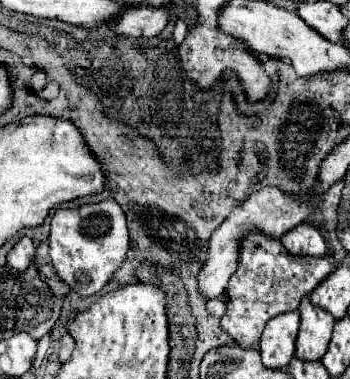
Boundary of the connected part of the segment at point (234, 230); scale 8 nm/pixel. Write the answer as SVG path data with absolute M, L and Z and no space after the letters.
M262 188L254 194L250 194L226 220L224 224L220 224L212 238L210 238L210 250L208 250L208 260L204 264L204 268L198 274L198 286L204 298L212 300L214 296L222 294L228 286L230 276L234 274L236 266L238 266L238 244L242 240L242 236L246 236L246 232L266 232L266 236L274 236L276 240L280 240L290 228L298 226L300 222L304 222L306 216L312 214L316 202L312 202L312 198L308 200L298 200L294 196L288 196L284 192L280 192L278 188Z

